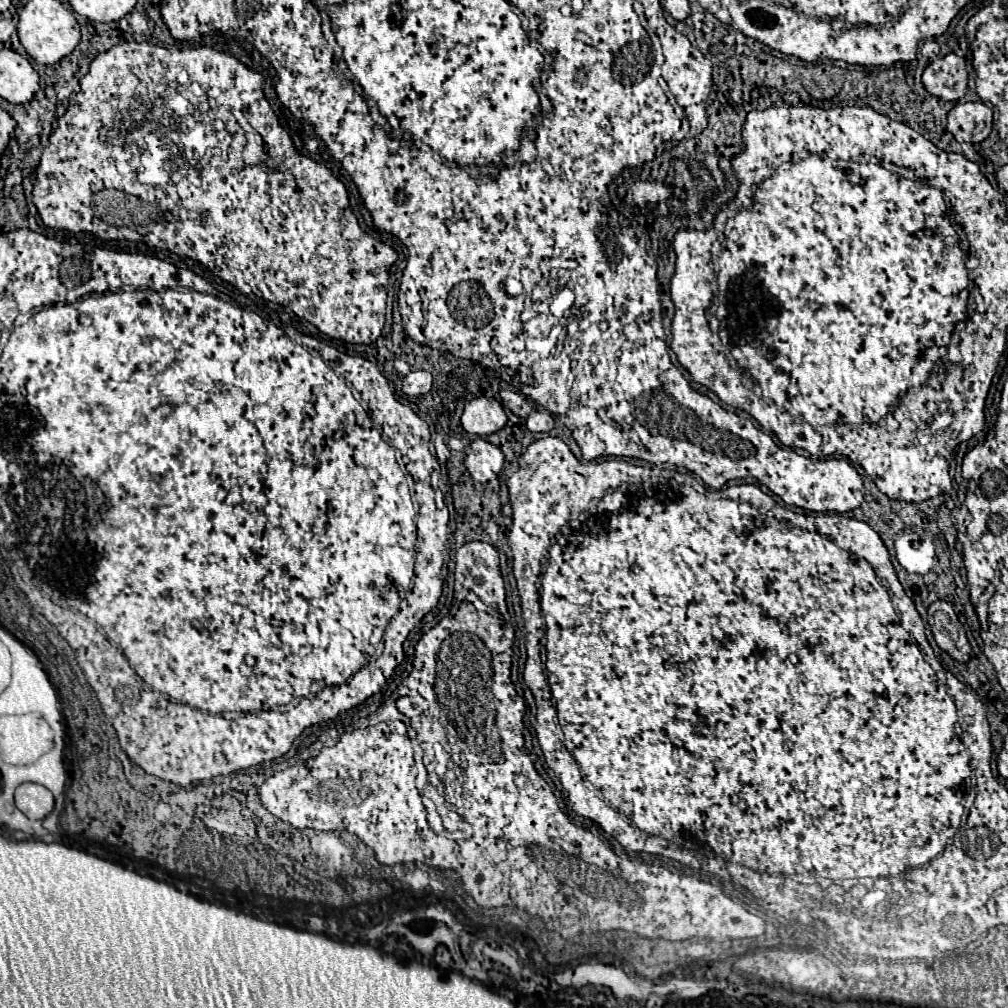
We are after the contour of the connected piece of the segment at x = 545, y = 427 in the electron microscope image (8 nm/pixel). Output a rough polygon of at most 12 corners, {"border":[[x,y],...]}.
{"border":[[532,411],[526,427],[532,433],[548,433],[554,419],[548,411]]}

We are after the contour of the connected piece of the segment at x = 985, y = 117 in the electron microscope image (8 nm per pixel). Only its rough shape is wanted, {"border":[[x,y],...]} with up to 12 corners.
{"border":[[956,103],[948,131],[960,143],[980,143],[992,131],[992,109]]}

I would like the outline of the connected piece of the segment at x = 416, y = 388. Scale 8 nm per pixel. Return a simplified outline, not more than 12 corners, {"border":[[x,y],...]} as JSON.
{"border":[[412,371],[402,379],[406,395],[422,397],[432,389],[432,373]]}

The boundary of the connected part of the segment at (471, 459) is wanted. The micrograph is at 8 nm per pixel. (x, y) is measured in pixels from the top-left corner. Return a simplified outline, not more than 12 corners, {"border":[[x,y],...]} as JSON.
{"border":[[474,439],[464,465],[474,481],[486,483],[502,471],[496,445]]}

